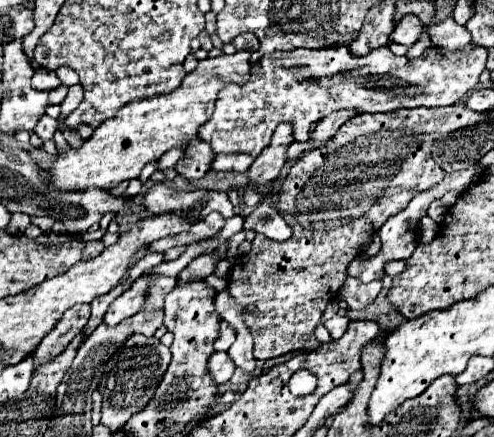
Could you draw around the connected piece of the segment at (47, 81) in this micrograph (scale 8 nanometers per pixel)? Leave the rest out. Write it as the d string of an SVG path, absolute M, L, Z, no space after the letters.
M37 68L35 74L33 74L33 88L35 90L53 90L57 88L61 82L59 82L59 76L55 74L55 70L49 70L49 68Z

